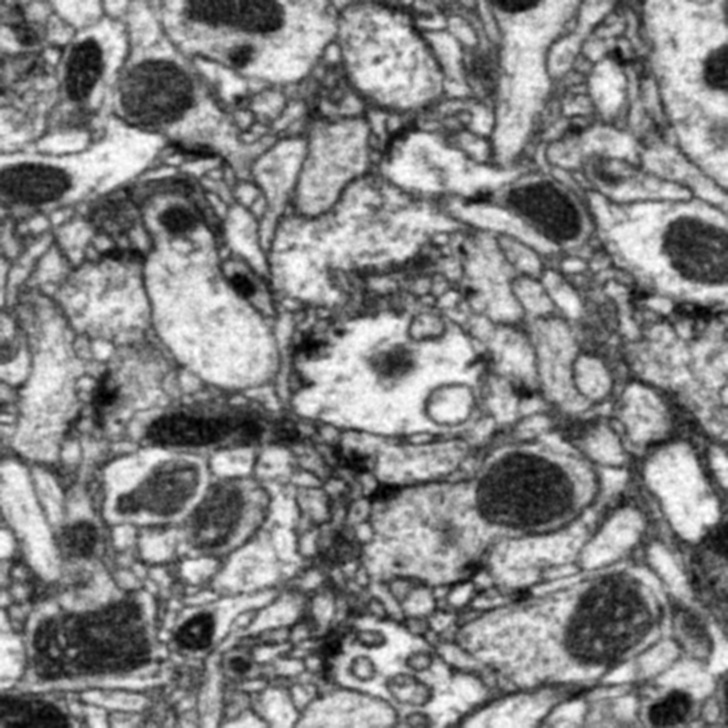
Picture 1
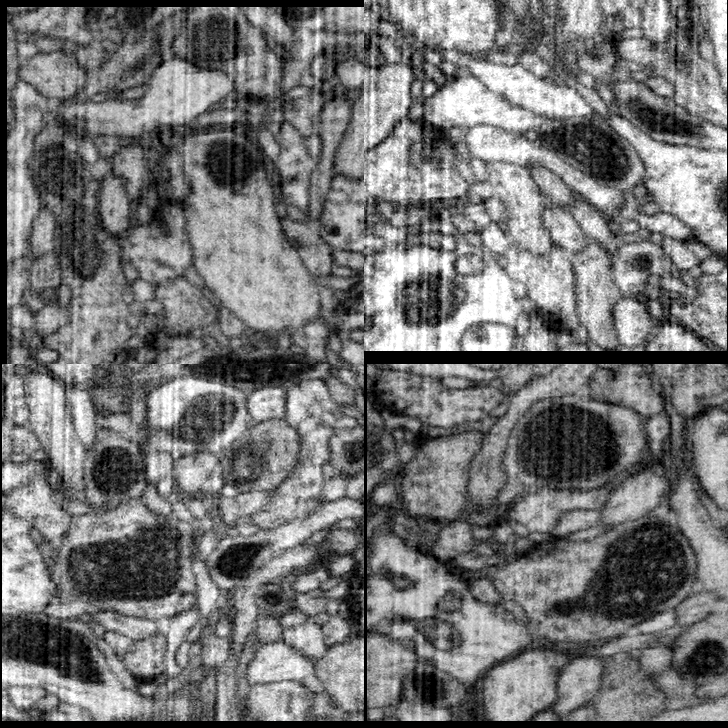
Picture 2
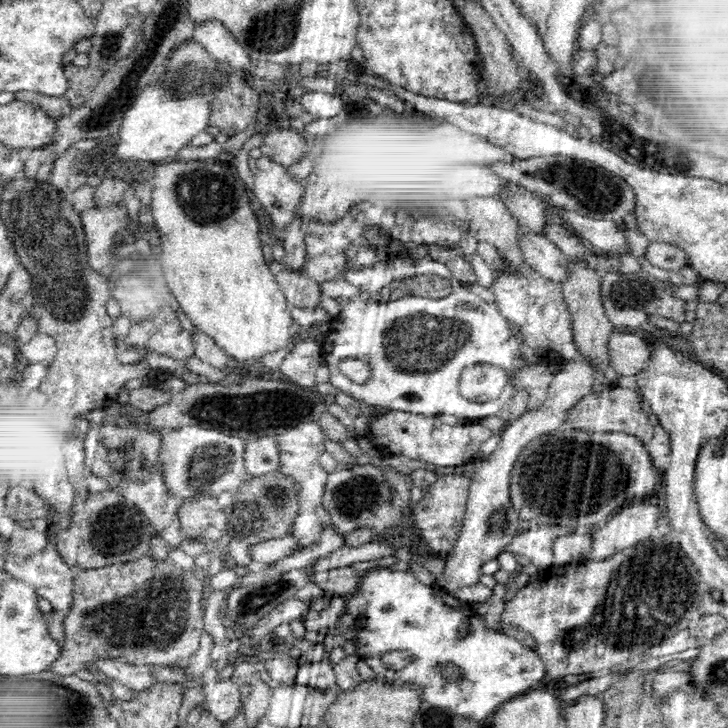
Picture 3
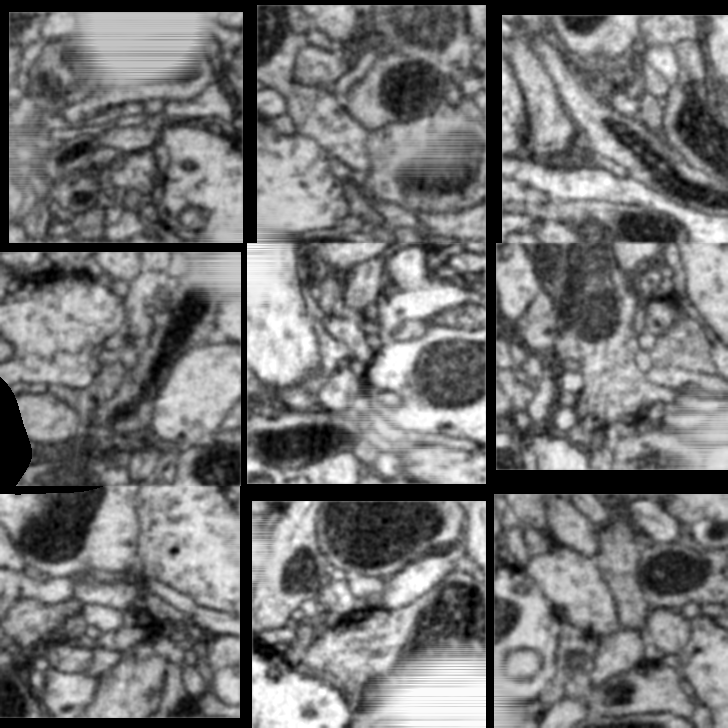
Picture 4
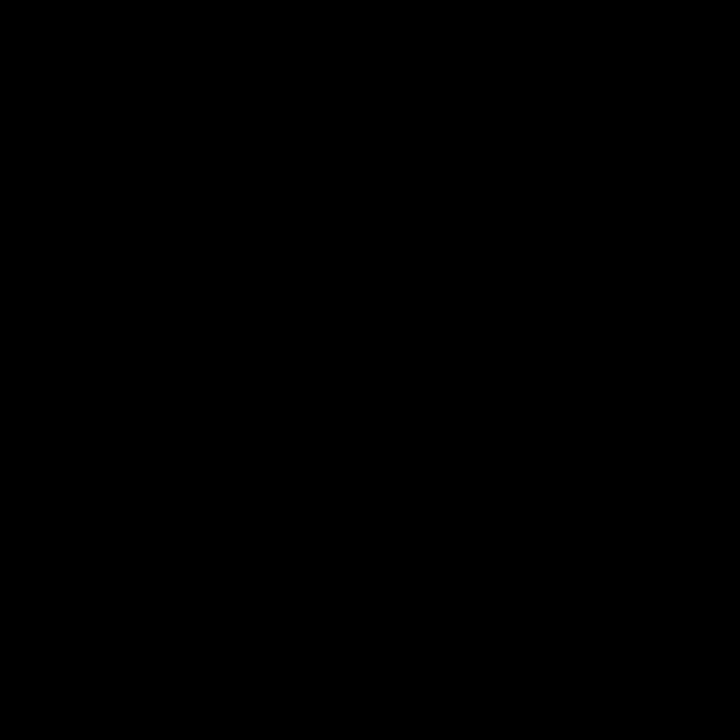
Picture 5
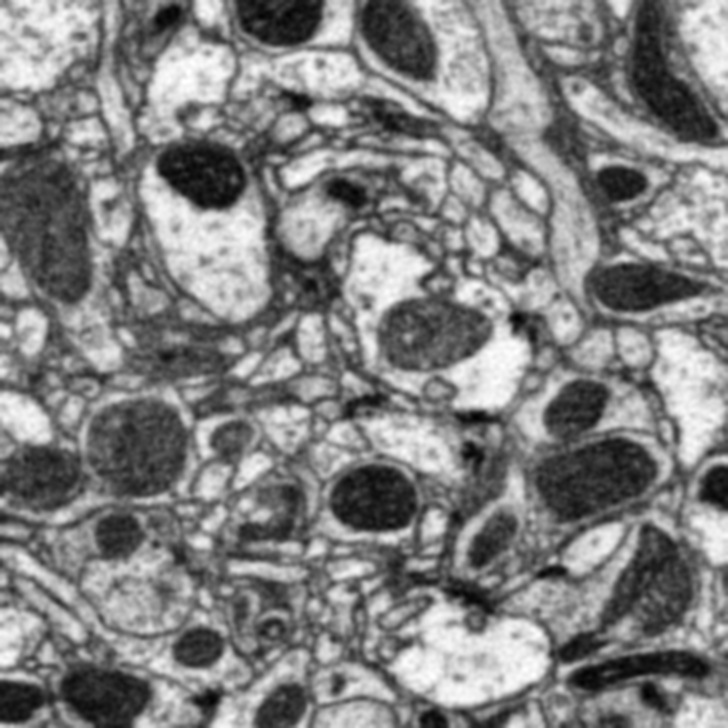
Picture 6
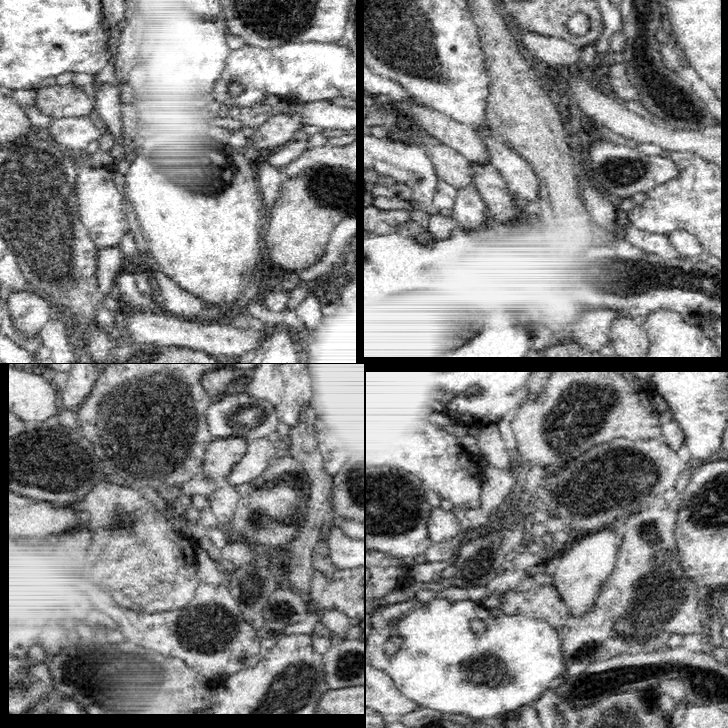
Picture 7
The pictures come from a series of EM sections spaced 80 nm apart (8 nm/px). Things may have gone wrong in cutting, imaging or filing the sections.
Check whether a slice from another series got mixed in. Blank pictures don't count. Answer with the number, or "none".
none

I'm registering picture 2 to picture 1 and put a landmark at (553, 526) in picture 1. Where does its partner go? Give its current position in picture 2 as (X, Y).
(587, 476)

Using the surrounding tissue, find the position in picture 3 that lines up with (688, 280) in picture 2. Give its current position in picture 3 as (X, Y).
(679, 310)

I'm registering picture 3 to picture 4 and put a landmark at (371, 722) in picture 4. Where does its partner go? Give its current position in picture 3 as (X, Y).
(567, 676)

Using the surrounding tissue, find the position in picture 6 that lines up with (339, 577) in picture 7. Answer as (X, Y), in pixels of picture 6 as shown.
(331, 592)

